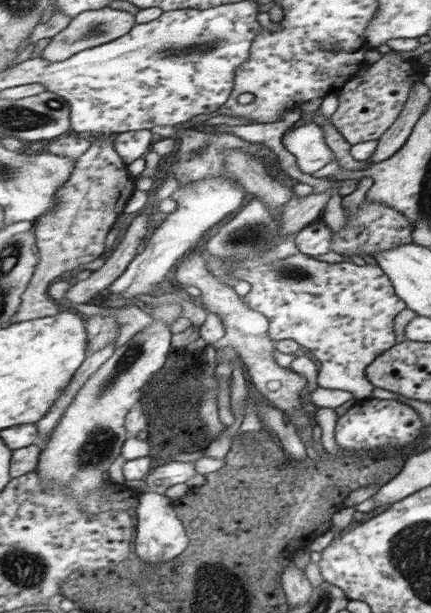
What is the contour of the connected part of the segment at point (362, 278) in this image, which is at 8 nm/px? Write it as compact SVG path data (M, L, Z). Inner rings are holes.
M250 196L248 202L244 204L242 208L236 211L236 214L232 216L230 220L225 220L224 224L220 224L218 228L213 228L213 232L205 239L205 244L202 247L203 253L212 256L219 256L223 258L225 262L229 262L231 266L231 276L233 278L238 278L238 280L245 280L250 284L250 290L248 293L240 298L243 303L246 303L251 309L258 311L261 315L264 315L268 319L268 330L267 335L272 340L286 340L290 339L297 342L302 348L308 348L310 354L319 360L319 368L317 369L316 384L320 388L327 388L328 390L343 390L348 391L353 394L354 400L370 398L370 392L374 388L374 385L366 377L366 368L380 356L384 351L388 351L390 346L394 347L394 342L396 342L396 336L394 336L394 318L398 312L402 312L405 308L404 301L400 300L398 296L395 296L394 285L391 283L387 277L387 273L379 267L379 265L365 263L363 266L357 266L350 260L338 262L338 263L326 263L323 261L318 261L311 256L305 255L300 252L295 245L295 233L287 234L284 237L275 237L277 230L280 227L280 213L282 213L282 208L278 215L273 215L266 205L258 197ZM267 240L274 240L269 247L265 247L265 242Z

